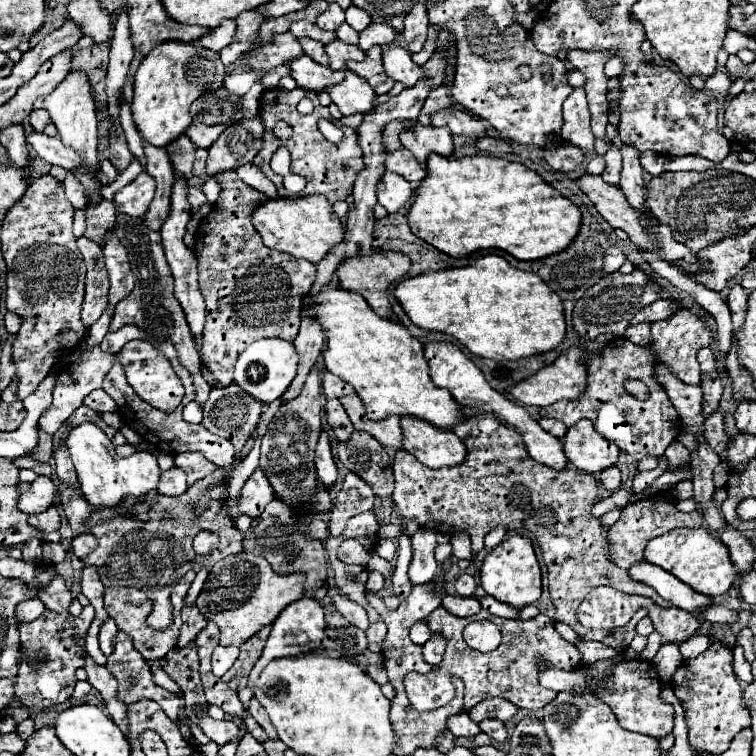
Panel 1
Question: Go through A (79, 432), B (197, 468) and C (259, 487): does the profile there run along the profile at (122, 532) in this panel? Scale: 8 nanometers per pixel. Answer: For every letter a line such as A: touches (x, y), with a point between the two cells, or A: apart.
A: touches (133, 497)
B: touches (202, 478)
C: touches (225, 513)

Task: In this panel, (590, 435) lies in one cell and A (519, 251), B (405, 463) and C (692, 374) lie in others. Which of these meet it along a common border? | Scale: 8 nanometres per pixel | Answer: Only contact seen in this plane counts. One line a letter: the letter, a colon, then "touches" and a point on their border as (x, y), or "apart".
A: apart
B: touches (582, 471)
C: touches (597, 432)

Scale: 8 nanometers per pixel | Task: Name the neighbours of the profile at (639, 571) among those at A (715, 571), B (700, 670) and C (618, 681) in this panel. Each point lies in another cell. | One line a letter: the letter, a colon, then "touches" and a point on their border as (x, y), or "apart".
A: touches (678, 578)
B: apart
C: apart

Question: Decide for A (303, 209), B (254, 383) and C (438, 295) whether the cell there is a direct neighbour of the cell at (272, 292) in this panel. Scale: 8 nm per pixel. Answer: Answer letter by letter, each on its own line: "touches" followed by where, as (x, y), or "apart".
A: touches (269, 246)
B: touches (253, 342)
C: apart

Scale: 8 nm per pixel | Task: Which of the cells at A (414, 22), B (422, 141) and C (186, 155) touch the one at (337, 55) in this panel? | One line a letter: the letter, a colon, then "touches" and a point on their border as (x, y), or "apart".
A: apart
B: apart
C: apart

